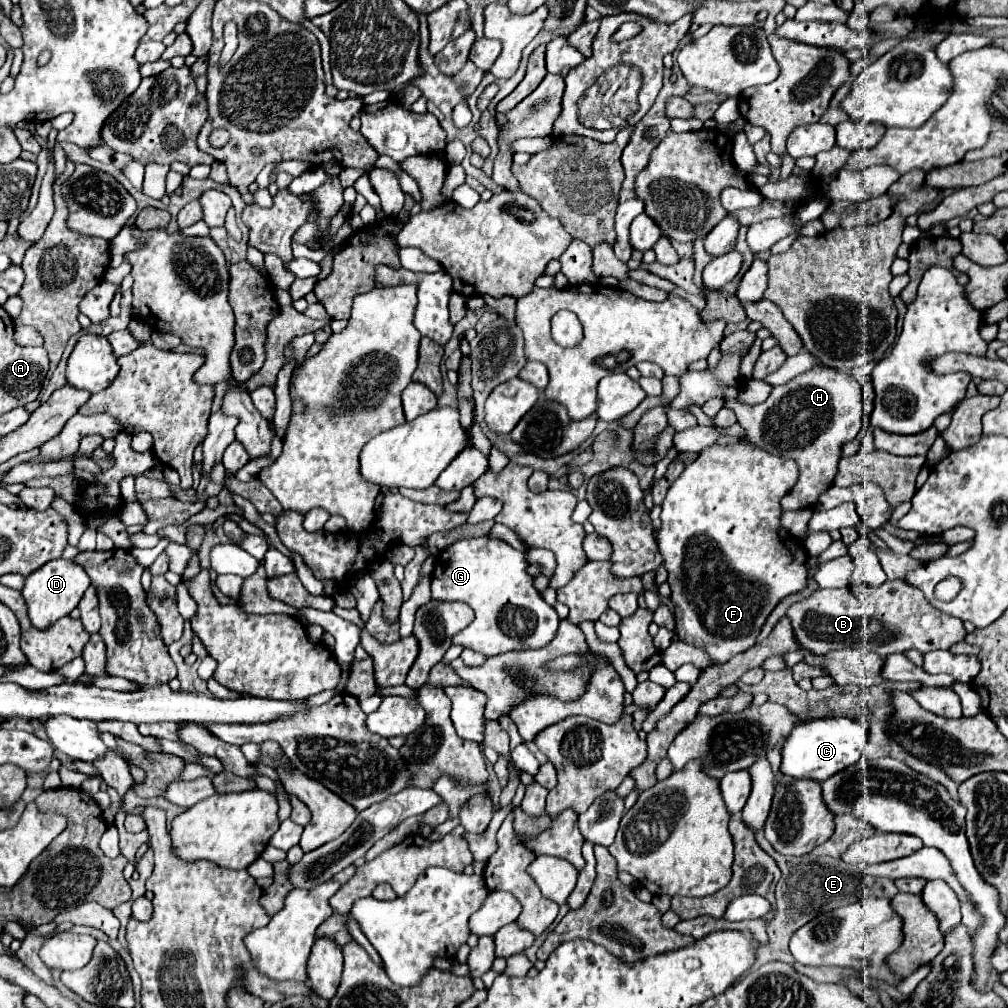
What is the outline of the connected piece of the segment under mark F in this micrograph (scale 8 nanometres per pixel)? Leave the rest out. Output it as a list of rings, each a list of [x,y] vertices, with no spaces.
[[[741,438],[738,445],[716,443],[704,449],[668,489],[660,515],[662,529],[656,539],[672,587],[670,599],[674,603],[676,633],[684,643],[694,647],[702,645],[712,665],[722,665],[734,655],[750,649],[776,603],[806,587],[806,549],[800,539],[780,525],[780,499],[794,487],[796,479],[798,467],[792,459],[760,451],[746,438]]]

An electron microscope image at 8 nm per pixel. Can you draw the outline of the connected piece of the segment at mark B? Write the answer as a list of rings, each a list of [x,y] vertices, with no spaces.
[[[902,579],[884,581],[880,587],[850,585],[844,589],[818,589],[810,597],[790,605],[786,615],[802,647],[818,655],[844,647],[868,647],[880,657],[908,649],[928,653],[932,649],[948,649],[966,635],[960,619],[934,609],[918,587]]]

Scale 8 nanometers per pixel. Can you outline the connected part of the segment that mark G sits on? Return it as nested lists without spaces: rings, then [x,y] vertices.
[[[490,535],[454,541],[436,555],[432,599],[464,601],[476,613],[476,619],[454,635],[452,645],[462,645],[492,657],[506,651],[540,649],[554,639],[560,619],[554,607],[550,607],[534,587],[534,577],[528,573],[528,567],[526,551],[518,551]]]

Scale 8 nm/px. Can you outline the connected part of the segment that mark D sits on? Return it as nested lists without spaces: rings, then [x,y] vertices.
[[[56,559],[56,561],[42,565],[38,571],[34,571],[32,575],[26,577],[26,583],[22,589],[22,597],[26,601],[28,617],[30,617],[32,625],[38,629],[46,629],[46,627],[54,625],[58,619],[62,619],[64,615],[70,615],[70,611],[76,609],[78,601],[82,599],[82,595],[88,587],[90,587],[90,579],[88,579],[86,571],[72,561]]]

